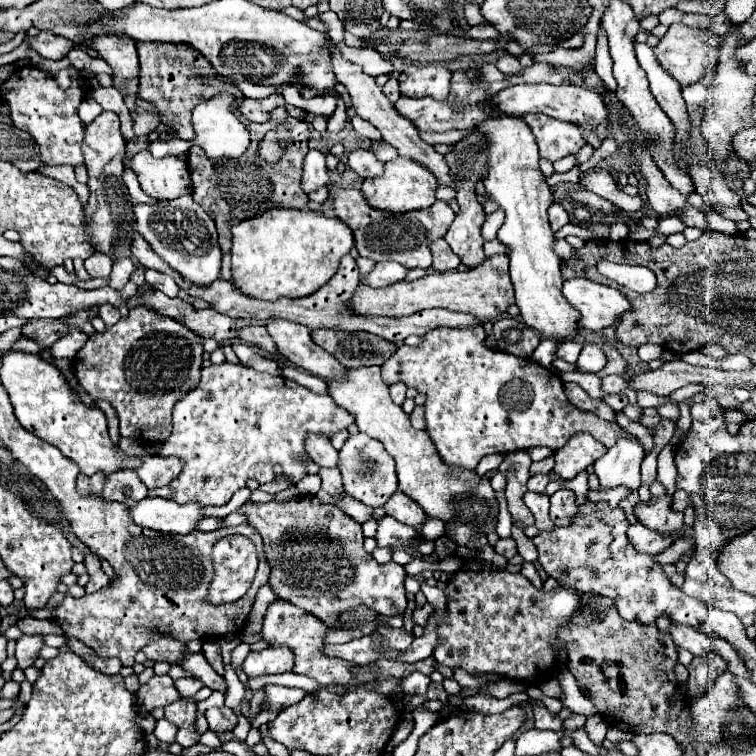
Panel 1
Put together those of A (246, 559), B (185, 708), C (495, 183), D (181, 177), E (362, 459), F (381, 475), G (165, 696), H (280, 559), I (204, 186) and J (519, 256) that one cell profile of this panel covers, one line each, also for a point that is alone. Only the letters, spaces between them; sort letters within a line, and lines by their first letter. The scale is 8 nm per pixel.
A
B
C J
D
E F
G
H
I

